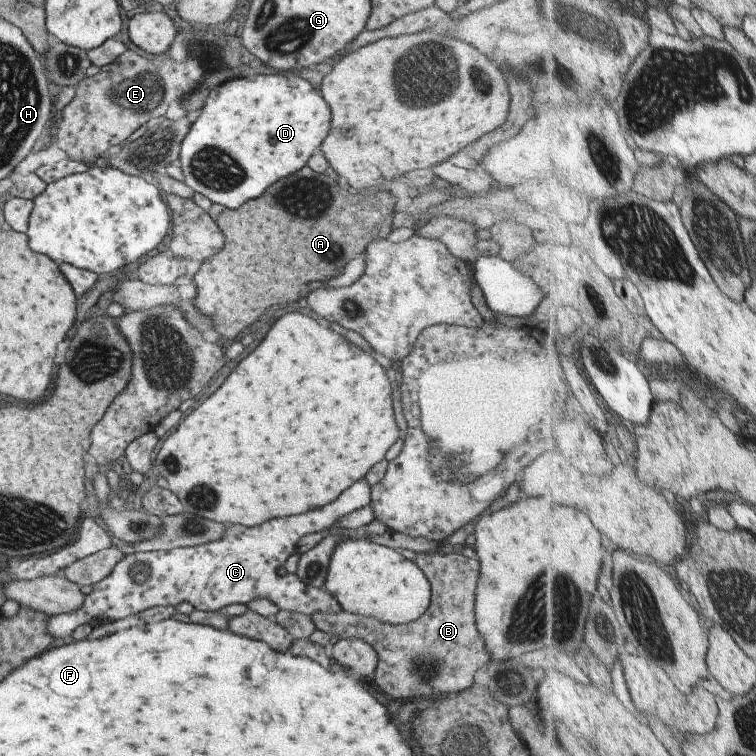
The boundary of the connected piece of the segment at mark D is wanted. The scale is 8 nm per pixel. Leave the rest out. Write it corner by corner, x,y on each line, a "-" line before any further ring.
256,74
232,79
211,90
201,110
182,141
178,163
185,183
194,192
232,210
262,196
270,184
307,166
308,159
318,151
330,130
328,104
316,94
310,82
297,75

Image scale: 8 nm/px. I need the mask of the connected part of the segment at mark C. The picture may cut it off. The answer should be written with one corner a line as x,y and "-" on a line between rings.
362,478
344,492
341,492
336,500
299,515
273,518
253,527
230,524
230,526
226,526
224,536
220,540
196,545
195,547
178,547
166,551
137,551
133,554
127,554
126,558
122,558
114,566
114,570
108,578
104,578
98,584
93,584
92,592
86,595
82,606
78,610
70,612
70,614
54,615
54,618
50,618
46,622
46,632
52,638
60,640
60,638
70,636
80,626
120,620
120,618
126,618
130,614
143,612
147,608
154,606
175,607
182,602
190,602
196,610
217,611
232,604
248,604
257,599
267,599
278,606
280,612
283,610
294,611
309,617
316,614
316,612
338,614
338,612
342,612
340,603
327,592
326,588
316,588
304,584
296,574
278,576
276,572
280,566
284,566
284,562
289,556
297,552
296,543
302,536
311,532
328,530
328,528
334,526
334,522
338,524
338,520
342,516
366,508
366,506
370,506
370,503
370,486
366,479

